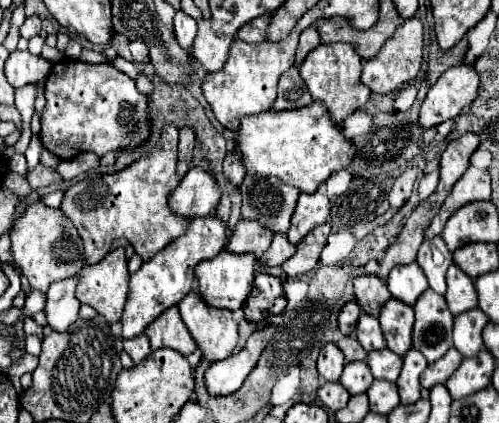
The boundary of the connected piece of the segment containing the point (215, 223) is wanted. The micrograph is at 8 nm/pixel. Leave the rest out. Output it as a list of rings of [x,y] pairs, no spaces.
[[[198,216],[190,218],[190,224],[186,232],[170,242],[162,252],[158,252],[154,258],[144,262],[138,272],[130,276],[130,292],[128,292],[128,302],[124,306],[122,314],[122,326],[124,338],[136,338],[138,334],[144,332],[144,328],[156,320],[166,308],[178,304],[194,286],[196,276],[194,268],[202,260],[214,258],[228,242],[226,236],[226,224],[218,216]]]

